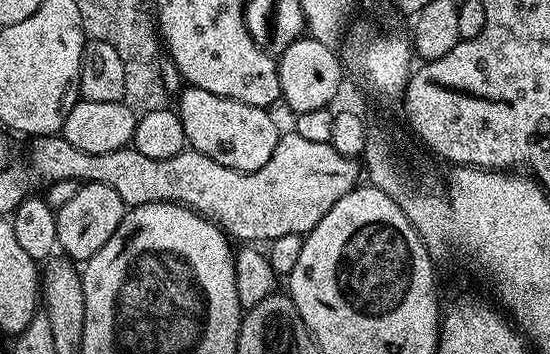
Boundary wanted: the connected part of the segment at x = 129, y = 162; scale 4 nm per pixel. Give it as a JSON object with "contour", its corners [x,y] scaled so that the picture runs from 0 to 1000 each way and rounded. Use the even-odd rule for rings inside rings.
{"contour":[[[536,370],[518,373],[498,415],[498,438],[484,449],[478,472],[460,489],[442,489],[431,477],[411,472],[356,421],[336,418],[335,429],[316,438],[309,449],[265,449],[249,421],[227,415],[215,427],[193,432],[158,432],[142,427],[115,384],[96,381],[75,387],[53,438],[51,455],[58,463],[58,489],[78,517],[96,511],[142,511],[158,517],[193,517],[193,528],[207,528],[215,551],[225,565],[227,582],[264,579],[265,573],[316,573],[351,590],[365,613],[400,638],[416,672],[436,686],[493,686],[504,681],[513,664],[544,658],[558,664],[565,647],[629,551],[636,537],[649,531],[658,500],[658,466],[653,452],[625,444],[600,404],[564,404],[564,393],[549,393]]]}

